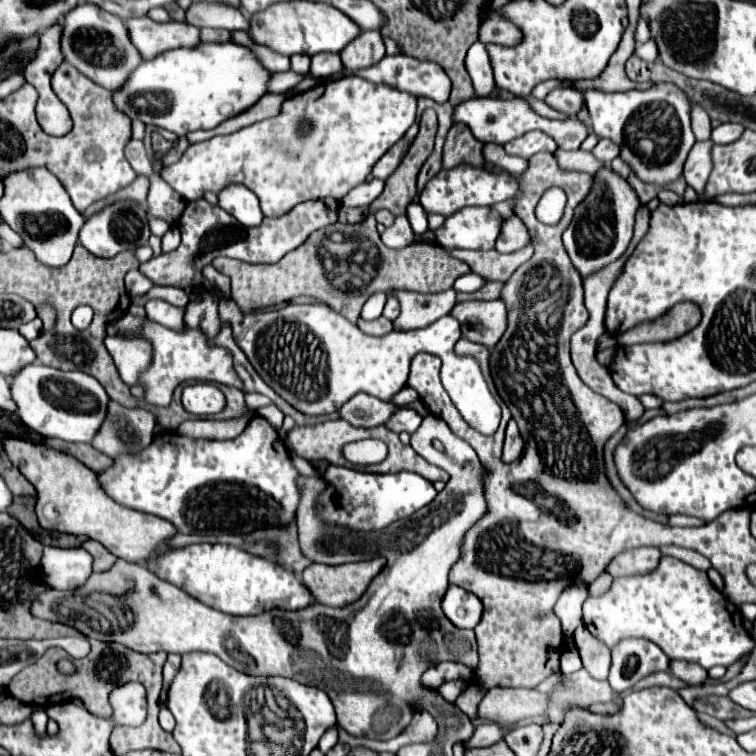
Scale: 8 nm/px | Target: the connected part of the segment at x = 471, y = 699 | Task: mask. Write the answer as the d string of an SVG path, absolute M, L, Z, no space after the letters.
M469 684L463 692L461 692L461 696L455 700L455 704L471 718L471 720L475 720L479 714L477 714L477 706L479 706L479 702L481 702L481 698L483 698L483 690L481 690L481 686L477 686L477 684Z

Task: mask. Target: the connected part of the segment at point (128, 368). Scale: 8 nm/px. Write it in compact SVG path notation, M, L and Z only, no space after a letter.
M107 336L105 346L119 370L121 380L127 386L135 386L139 374L149 366L151 346L145 340L123 340L117 336Z

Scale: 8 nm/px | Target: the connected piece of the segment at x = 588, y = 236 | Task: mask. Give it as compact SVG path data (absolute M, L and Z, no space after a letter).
M601 168L595 174L593 194L589 194L589 198L577 206L573 222L563 232L563 246L583 280L625 254L633 238L635 212L639 206L637 194L631 190L627 180L617 178L617 174L613 174L609 168Z

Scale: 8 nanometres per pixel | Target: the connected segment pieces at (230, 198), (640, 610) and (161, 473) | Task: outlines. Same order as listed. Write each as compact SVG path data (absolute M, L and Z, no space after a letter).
M233 184L219 194L219 206L235 216L243 226L259 226L263 222L263 212L259 208L259 198L245 186Z
M663 556L661 566L657 566L653 574L641 578L615 578L609 592L601 598L587 598L583 604L583 622L587 630L609 648L617 646L625 638L645 638L655 642L669 656L669 660L687 660L703 668L727 668L745 656L751 650L749 646L753 646L753 640L747 636L743 626L741 610L711 584L707 572L701 572L671 556Z
M255 416L243 434L227 442L191 440L175 432L161 434L161 438L155 438L143 452L115 458L115 464L99 476L99 482L115 502L169 520L181 534L221 536L245 534L263 526L289 526L297 516L301 500L301 488L297 486L299 476L279 432L265 418Z

